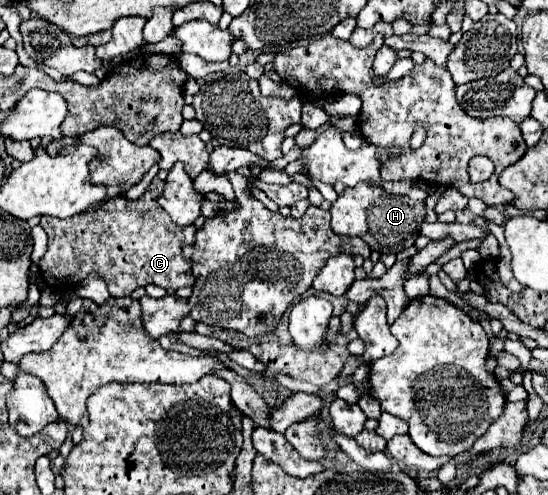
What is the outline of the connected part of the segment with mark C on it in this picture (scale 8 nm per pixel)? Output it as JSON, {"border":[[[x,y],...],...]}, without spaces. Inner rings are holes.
{"border":[[[159,178],[151,180],[151,186],[139,200],[125,200],[121,196],[111,198],[97,212],[83,212],[79,216],[71,216],[67,220],[59,218],[41,218],[41,226],[49,236],[49,250],[39,260],[39,268],[43,270],[45,282],[53,288],[75,288],[89,272],[97,272],[109,288],[113,298],[131,296],[137,288],[147,284],[157,284],[167,290],[179,290],[183,286],[193,286],[195,278],[191,274],[191,260],[183,256],[183,246],[195,242],[195,226],[179,228],[171,224],[171,218],[163,208],[159,208],[157,198],[163,190],[163,182]],[[89,234],[107,236],[105,252],[97,252],[97,256],[89,256],[81,260],[81,236]]]}

